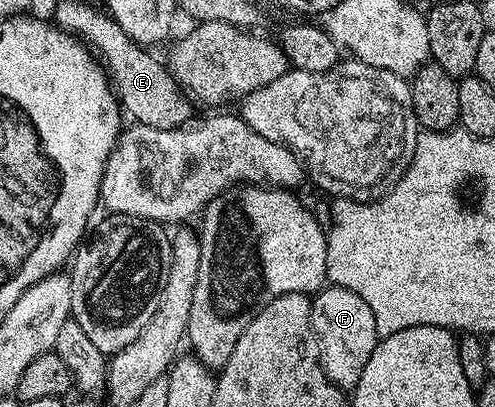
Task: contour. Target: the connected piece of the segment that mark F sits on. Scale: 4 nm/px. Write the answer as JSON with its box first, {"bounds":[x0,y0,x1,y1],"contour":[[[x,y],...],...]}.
{"bounds":[311,287,379,390],"contour":[[[322,287],[311,300],[311,326],[321,351],[321,365],[327,378],[342,390],[352,390],[363,375],[379,339],[371,306],[346,288]]]}

